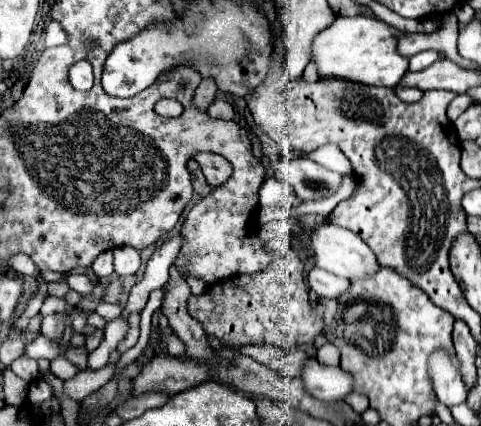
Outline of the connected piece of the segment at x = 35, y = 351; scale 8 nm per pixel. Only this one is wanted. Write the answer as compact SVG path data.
M38 336L34 342L30 342L25 347L25 356L30 356L34 360L39 360L44 356L46 360L54 360L62 354L60 346L52 340L48 340L46 336Z

